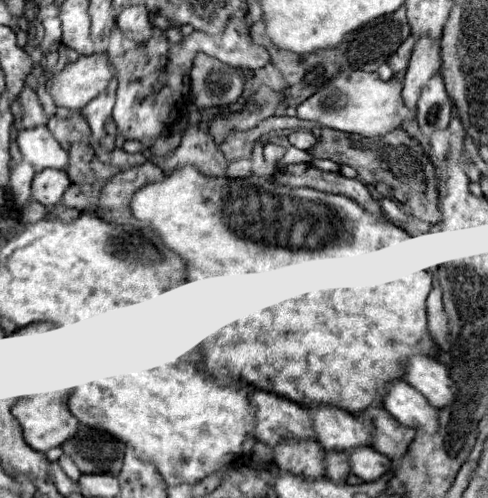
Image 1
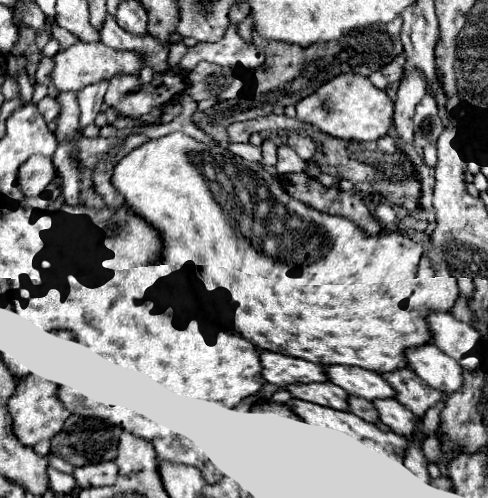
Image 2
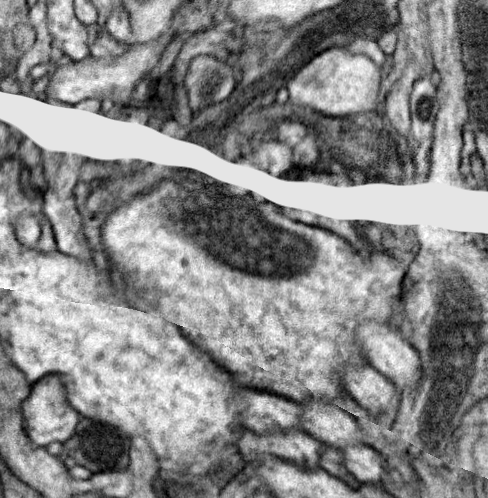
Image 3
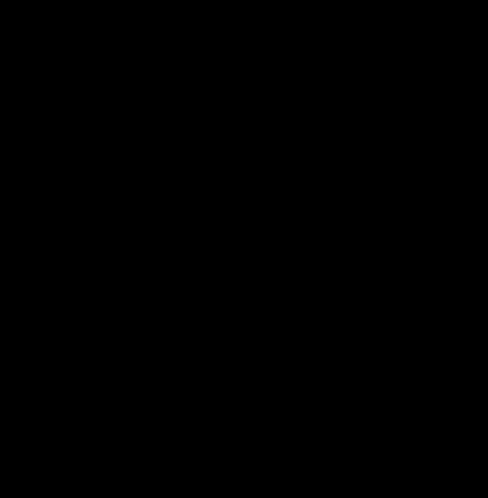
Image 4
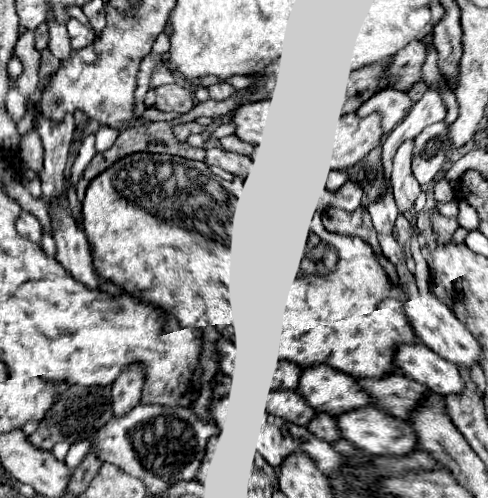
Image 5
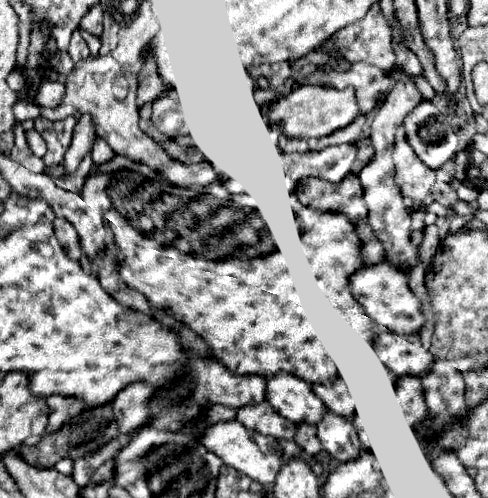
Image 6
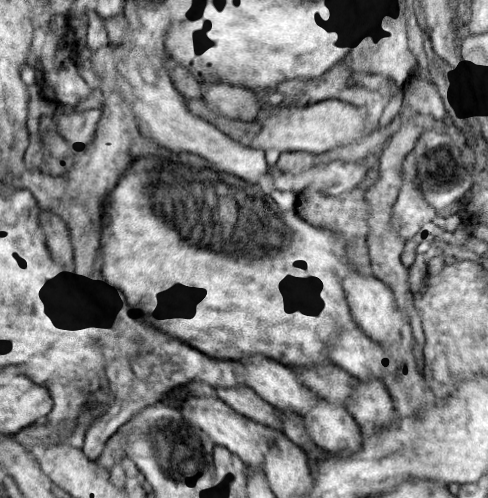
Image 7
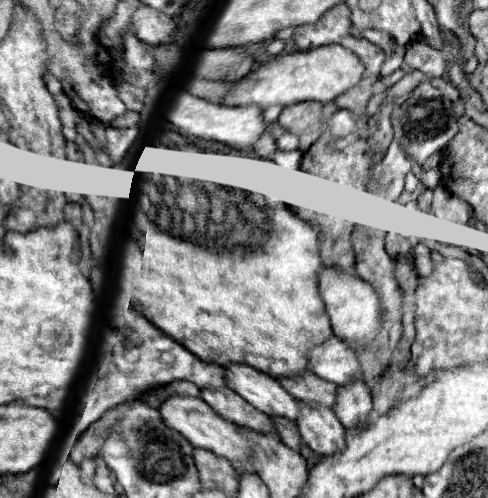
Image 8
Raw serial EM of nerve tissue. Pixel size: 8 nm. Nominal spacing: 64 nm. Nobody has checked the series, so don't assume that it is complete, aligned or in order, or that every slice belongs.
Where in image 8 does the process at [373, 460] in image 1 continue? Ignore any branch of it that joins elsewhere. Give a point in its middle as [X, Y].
[321, 430]

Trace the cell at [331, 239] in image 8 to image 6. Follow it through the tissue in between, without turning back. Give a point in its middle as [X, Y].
[346, 197]

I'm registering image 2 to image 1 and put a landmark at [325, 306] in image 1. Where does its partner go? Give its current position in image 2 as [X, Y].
[342, 299]

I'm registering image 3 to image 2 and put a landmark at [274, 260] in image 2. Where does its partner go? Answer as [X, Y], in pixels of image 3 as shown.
[273, 278]

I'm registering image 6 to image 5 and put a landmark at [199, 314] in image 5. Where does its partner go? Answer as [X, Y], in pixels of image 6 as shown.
[234, 339]

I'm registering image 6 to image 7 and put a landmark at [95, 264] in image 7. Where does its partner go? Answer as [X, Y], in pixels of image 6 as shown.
[108, 266]

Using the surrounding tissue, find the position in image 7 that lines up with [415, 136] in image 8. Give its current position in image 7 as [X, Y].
[428, 189]

